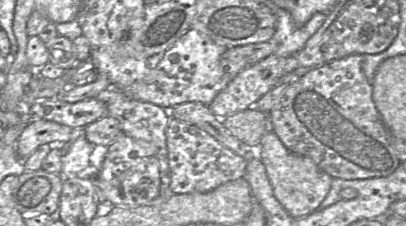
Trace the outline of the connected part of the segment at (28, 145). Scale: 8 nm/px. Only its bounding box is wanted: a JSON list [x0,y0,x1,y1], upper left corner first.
[16,119,80,161]

